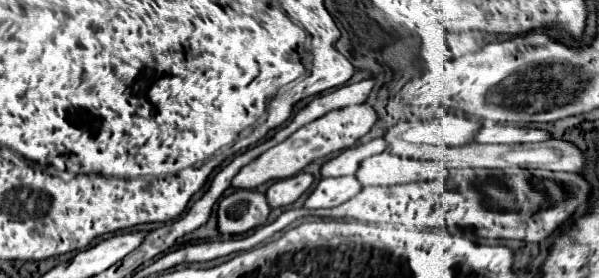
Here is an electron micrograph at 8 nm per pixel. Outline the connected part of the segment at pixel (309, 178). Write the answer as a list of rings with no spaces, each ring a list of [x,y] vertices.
[[[298,172],[290,178],[284,178],[284,180],[276,180],[266,196],[268,196],[268,202],[272,208],[278,208],[278,206],[288,206],[292,204],[298,196],[302,196],[310,186],[314,184],[314,176],[308,174],[308,172]]]

